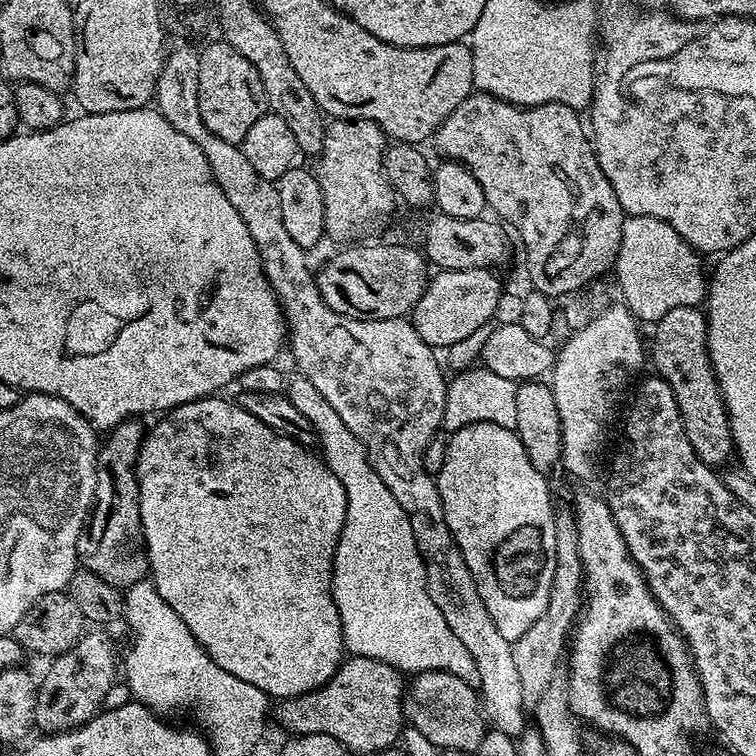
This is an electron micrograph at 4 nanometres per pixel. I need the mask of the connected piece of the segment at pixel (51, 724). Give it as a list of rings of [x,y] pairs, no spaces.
[[[88,630],[80,637],[80,641],[70,650],[66,650],[60,656],[51,661],[52,664],[41,675],[36,690],[36,705],[34,706],[33,725],[44,734],[54,732],[68,732],[71,728],[82,726],[91,720],[97,712],[105,707],[104,699],[109,693],[112,684],[117,683],[116,668],[118,672],[118,656],[116,660],[116,644],[107,636],[104,630]]]

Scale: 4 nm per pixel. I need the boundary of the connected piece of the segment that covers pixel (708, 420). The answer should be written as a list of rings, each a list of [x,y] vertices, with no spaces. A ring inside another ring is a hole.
[[[674,306],[674,310],[662,314],[660,320],[655,321],[656,333],[650,336],[650,364],[653,364],[655,375],[663,378],[674,390],[674,398],[678,402],[678,410],[682,418],[682,426],[686,430],[686,438],[690,438],[690,446],[694,446],[694,454],[702,458],[702,462],[713,466],[721,466],[728,459],[733,459],[734,445],[732,431],[728,421],[728,411],[720,393],[720,383],[712,370],[712,363],[708,357],[708,318],[699,307]]]

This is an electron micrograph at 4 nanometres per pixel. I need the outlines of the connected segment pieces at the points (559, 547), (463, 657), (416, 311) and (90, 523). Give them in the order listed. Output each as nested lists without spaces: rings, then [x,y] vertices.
[[[571,509],[556,512],[554,556],[554,578],[551,579],[546,610],[520,639],[513,641],[512,646],[514,666],[522,685],[522,706],[528,714],[536,712],[538,703],[560,668],[573,626],[582,610],[583,568],[578,554],[576,516]]]
[[[299,374],[293,377],[293,380],[291,377],[287,381],[286,395],[290,402],[294,402],[294,407],[305,416],[306,422],[310,422],[316,432],[324,463],[346,490],[346,518],[342,534],[338,538],[332,567],[332,600],[342,622],[345,649],[353,656],[365,656],[386,662],[391,668],[397,668],[401,674],[449,672],[454,674],[454,678],[462,678],[462,682],[479,685],[478,666],[474,658],[470,658],[466,646],[462,646],[450,626],[446,626],[446,618],[442,618],[438,606],[430,602],[422,554],[418,554],[418,542],[414,542],[414,530],[410,530],[410,518],[406,518],[406,510],[402,510],[394,494],[386,490],[386,482],[378,478],[374,466],[368,461],[368,451],[364,449],[362,442],[354,438],[354,434],[342,422],[342,417],[310,383],[310,378]]]
[[[491,268],[437,271],[429,279],[422,298],[418,298],[410,313],[412,324],[418,330],[422,342],[426,342],[433,350],[448,348],[451,344],[460,344],[463,340],[470,339],[487,320],[491,321],[496,315],[502,291],[496,275]]]
[[[136,418],[123,420],[103,437],[96,453],[96,499],[92,501],[91,513],[80,531],[76,543],[76,559],[79,567],[98,574],[114,587],[126,590],[149,575],[148,550],[144,546],[144,527],[140,513],[140,487],[136,481],[136,463],[140,457],[140,448],[144,445],[146,428]]]

